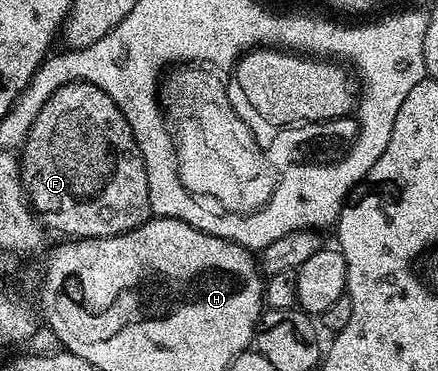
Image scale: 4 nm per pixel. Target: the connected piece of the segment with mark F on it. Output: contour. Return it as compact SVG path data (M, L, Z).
M64 83L51 93L43 109L39 109L33 119L29 136L19 152L19 162L21 184L34 215L50 232L58 231L61 237L115 237L119 233L134 231L151 217L147 169L144 168L143 153L136 143L135 133L115 101L93 84Z

